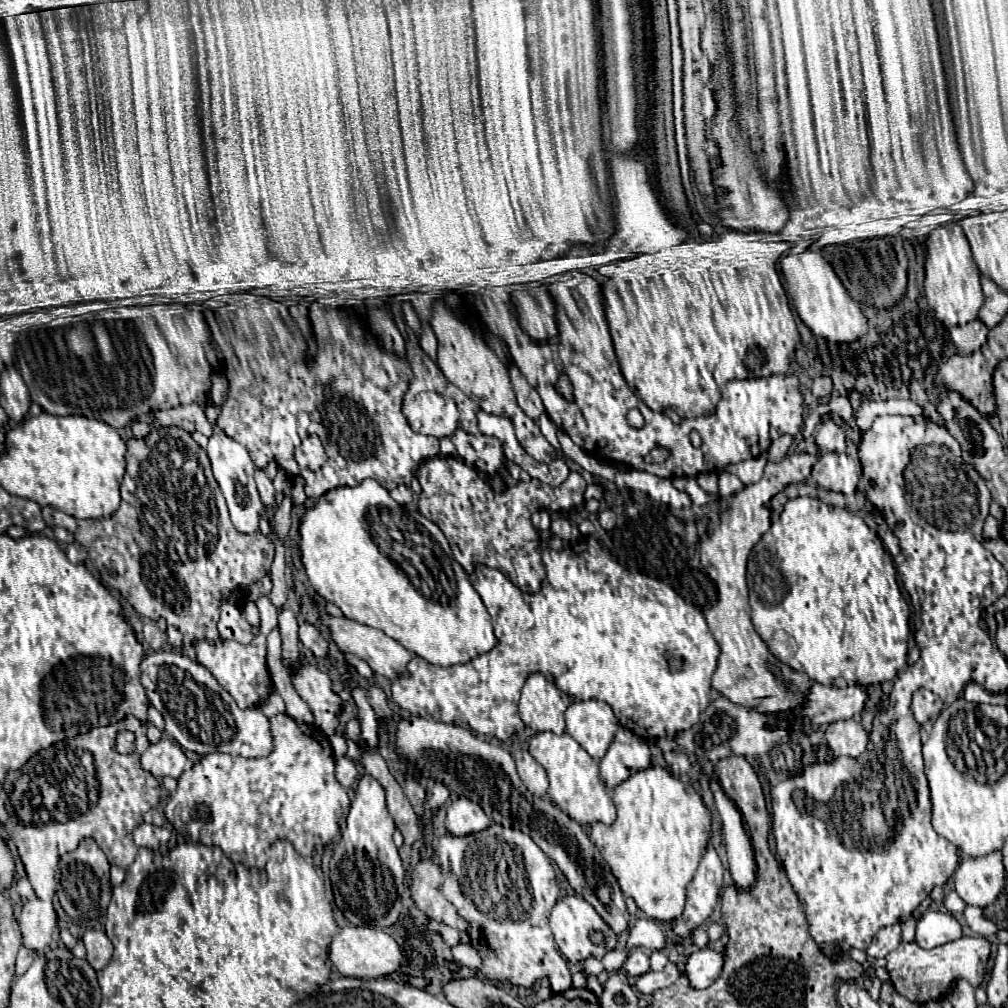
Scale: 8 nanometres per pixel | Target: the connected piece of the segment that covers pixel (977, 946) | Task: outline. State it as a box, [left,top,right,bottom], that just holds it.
[886,937,990,1003]

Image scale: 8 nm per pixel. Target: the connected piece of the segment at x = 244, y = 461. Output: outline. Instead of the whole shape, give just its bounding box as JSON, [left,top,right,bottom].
[206,433,262,533]

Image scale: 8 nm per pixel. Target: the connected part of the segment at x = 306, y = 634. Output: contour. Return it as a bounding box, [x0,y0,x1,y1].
[300,623,328,657]

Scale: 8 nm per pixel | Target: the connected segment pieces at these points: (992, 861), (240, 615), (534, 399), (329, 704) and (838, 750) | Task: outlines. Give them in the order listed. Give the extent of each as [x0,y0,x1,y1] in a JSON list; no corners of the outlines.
[[954,851,1004,907],[218,603,256,643],[510,365,544,423],[290,663,342,737],[824,719,868,757]]

